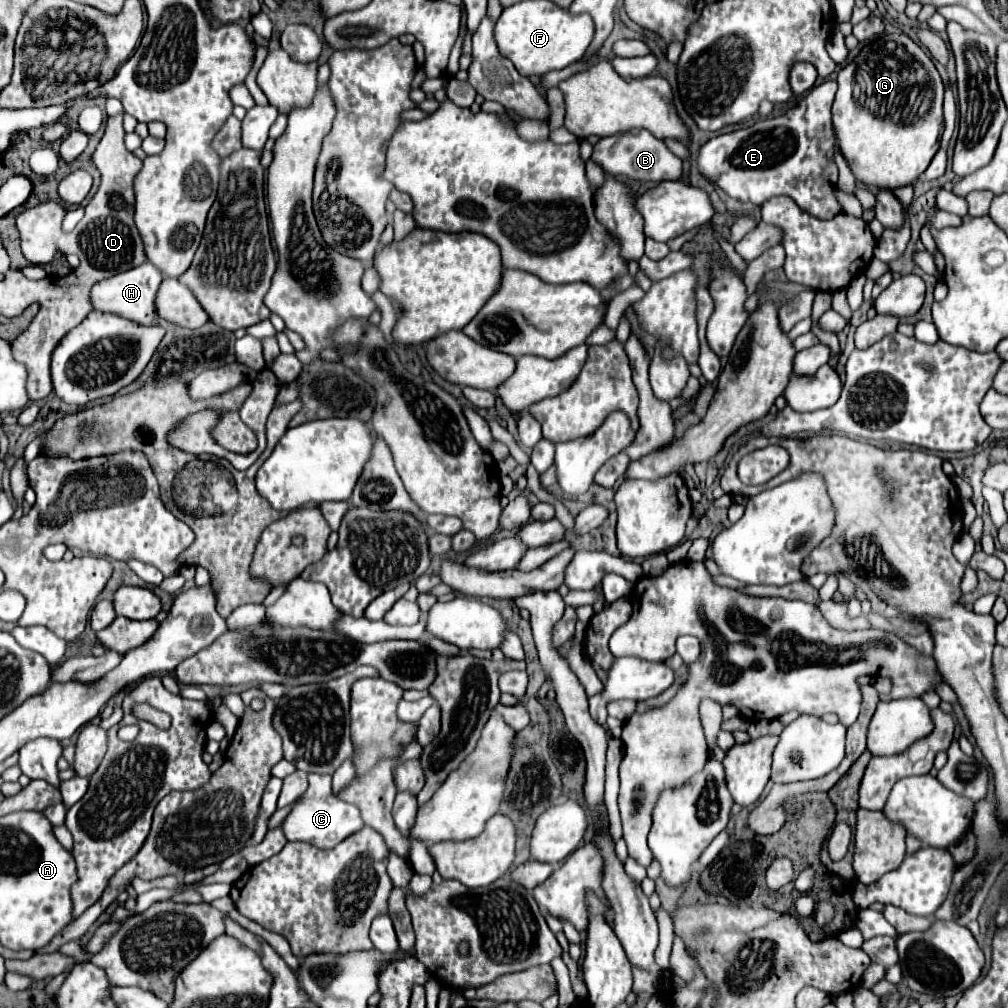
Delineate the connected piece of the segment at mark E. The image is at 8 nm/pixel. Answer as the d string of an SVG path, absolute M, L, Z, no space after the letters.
M828 79L816 87L792 109L788 109L782 117L768 117L762 121L756 121L752 127L738 129L732 133L718 135L710 139L700 149L698 167L700 173L724 189L730 197L762 205L770 197L776 195L788 195L792 197L804 211L820 217L830 219L842 211L840 201L836 199L836 181L838 181L838 167L834 163L834 127L832 127L832 101L836 95L836 81Z

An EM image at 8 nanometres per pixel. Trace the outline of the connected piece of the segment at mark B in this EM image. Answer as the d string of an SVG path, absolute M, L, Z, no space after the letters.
M634 129L628 131L624 135L612 135L612 137L604 137L602 141L598 141L594 145L592 157L590 157L596 165L602 167L604 173L610 175L624 175L628 179L634 181L676 181L682 177L682 159L678 159L666 145L664 141L656 139L650 131L646 129Z

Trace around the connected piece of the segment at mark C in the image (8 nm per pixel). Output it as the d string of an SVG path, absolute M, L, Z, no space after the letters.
M310 775L310 787L298 799L288 813L288 817L282 821L282 831L288 841L306 841L310 845L316 845L318 849L330 849L344 841L348 835L354 831L362 829L364 821L360 817L360 811L356 805L346 803L338 799L332 793L332 776L331 775Z

